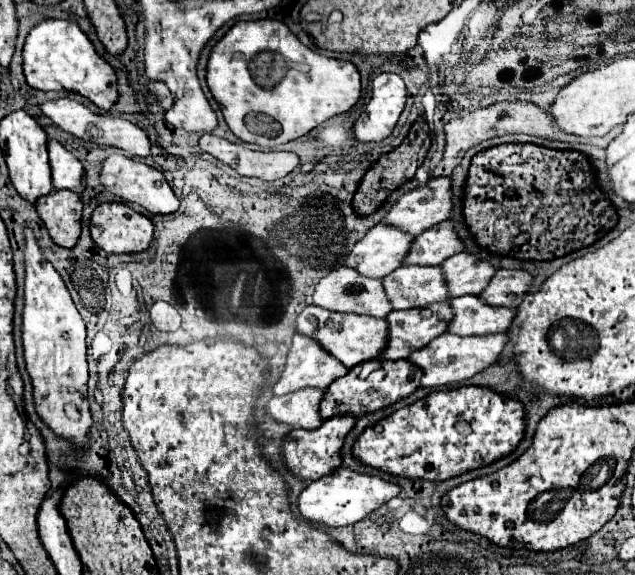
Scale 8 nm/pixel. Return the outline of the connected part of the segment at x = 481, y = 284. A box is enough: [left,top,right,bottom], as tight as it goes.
[442,252,496,298]

